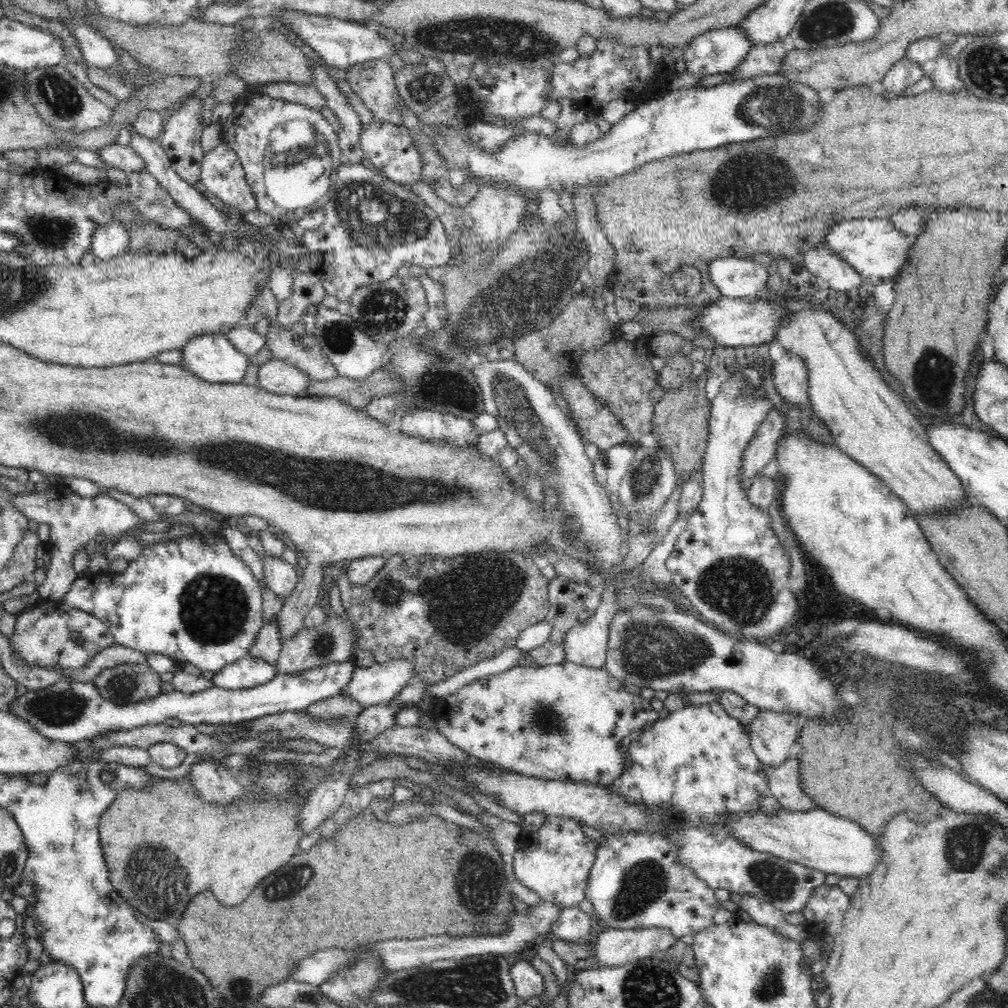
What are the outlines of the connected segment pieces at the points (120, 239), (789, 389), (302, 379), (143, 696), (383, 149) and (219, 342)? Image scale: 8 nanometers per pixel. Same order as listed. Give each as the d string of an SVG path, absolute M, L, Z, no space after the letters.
M115 219L106 227L99 229L91 243L91 250L95 256L95 262L108 262L112 258L118 258L126 253L130 233L126 226Z
M784 352L778 361L773 362L772 374L774 386L784 402L794 408L809 406L807 364L799 356Z
M270 359L257 371L260 388L272 394L302 395L311 379L296 366Z
M122 664L102 670L91 680L97 686L102 699L114 704L135 704L159 696L161 676L152 671L148 665Z
M376 120L368 126L362 126L360 147L362 147L365 158L376 168L376 172L382 174L382 176L388 178L390 181L410 186L422 180L423 156L418 151L418 148L414 147L412 136L403 124L395 125Z
M225 334L198 335L181 351L180 365L206 382L240 383L249 365L249 357L234 348Z

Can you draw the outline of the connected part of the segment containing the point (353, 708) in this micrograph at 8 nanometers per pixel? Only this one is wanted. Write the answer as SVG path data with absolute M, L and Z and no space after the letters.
M340 694L324 698L320 702L314 702L306 710L302 710L302 713L326 720L348 717L348 720L353 722L364 710L365 708L360 703L354 702L354 699L350 699L350 697L342 697Z

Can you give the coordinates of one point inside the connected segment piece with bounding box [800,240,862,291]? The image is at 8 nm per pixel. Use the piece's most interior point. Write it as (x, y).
(820, 261)

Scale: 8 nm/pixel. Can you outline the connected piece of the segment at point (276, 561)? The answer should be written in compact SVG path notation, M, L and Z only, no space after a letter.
M265 556L263 561L265 584L272 592L282 598L288 598L299 582L301 571L282 558Z

